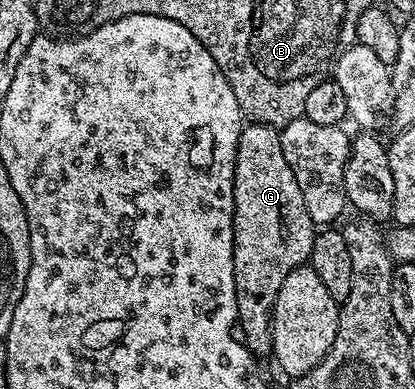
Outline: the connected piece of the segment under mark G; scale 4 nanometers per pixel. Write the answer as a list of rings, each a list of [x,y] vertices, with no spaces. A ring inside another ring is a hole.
[[[248,122],[240,129],[238,150],[234,162],[234,218],[232,219],[232,229],[234,230],[234,290],[238,302],[238,332],[253,356],[264,358],[272,351],[272,307],[278,298],[278,290],[282,290],[282,282],[286,282],[286,274],[290,274],[290,270],[303,268],[309,263],[314,238],[318,231],[317,225],[313,224],[310,218],[310,214],[306,214],[306,202],[302,202],[302,190],[298,190],[298,181],[294,178],[294,170],[290,170],[290,166],[286,162],[286,154],[282,154],[280,133],[268,124]]]

